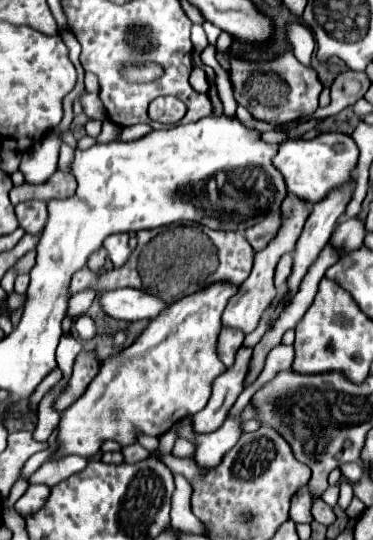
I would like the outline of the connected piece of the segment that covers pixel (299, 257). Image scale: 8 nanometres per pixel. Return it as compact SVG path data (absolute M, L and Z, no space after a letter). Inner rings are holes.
M337 190L337 194L329 194L329 198L325 198L325 202L319 202L317 206L313 206L313 210L311 210L311 214L309 214L309 218L307 218L307 222L305 222L305 226L303 226L303 232L301 232L301 236L297 238L295 250L293 250L293 270L291 270L291 276L289 276L289 280L287 280L287 292L283 294L283 298L279 300L279 304L273 308L273 312L269 314L269 328L275 326L275 322L279 320L281 312L287 308L291 296L299 290L299 286L301 286L305 274L309 272L309 268L311 268L313 262L317 260L319 252L321 252L321 250L325 248L325 244L329 242L329 236L331 236L331 232L333 232L333 228L335 228L335 224L337 224L337 218L345 212L345 208L347 208L347 204L349 204L349 200L351 200L351 192L353 192L353 190Z

